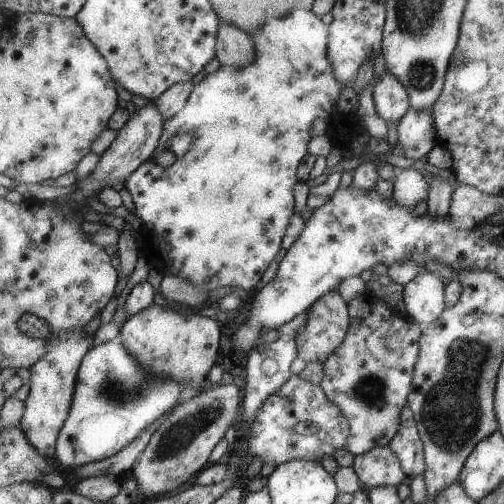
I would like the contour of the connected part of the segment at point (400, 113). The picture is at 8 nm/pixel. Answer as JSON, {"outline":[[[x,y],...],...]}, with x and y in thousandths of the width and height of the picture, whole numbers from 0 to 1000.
{"outline":[[[770,139],[744,155],[742,196],[752,230],[772,246],[790,246],[815,218],[813,187],[792,155]]]}

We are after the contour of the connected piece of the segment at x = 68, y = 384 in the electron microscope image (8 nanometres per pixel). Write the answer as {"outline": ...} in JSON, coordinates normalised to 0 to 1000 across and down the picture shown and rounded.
{"outline":[[[62,621],[50,623],[38,635],[38,655],[54,667],[97,675],[97,698],[77,718],[60,726],[60,744],[52,744],[60,778],[50,794],[52,815],[38,845],[50,857],[54,877],[62,877],[65,889],[77,893],[81,905],[105,913],[113,901],[117,859],[125,853],[141,813],[155,738],[163,730],[165,712],[185,687],[188,661],[169,663],[169,651],[149,651],[141,659],[105,663],[103,645],[93,635]]]}

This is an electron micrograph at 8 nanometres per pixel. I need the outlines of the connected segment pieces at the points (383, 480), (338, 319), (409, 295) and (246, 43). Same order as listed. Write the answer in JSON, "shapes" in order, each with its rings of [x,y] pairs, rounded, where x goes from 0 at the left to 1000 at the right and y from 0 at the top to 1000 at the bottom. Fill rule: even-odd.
{"shapes":[[[[776,883],[744,887],[702,907],[698,923],[726,970],[748,964],[792,964],[804,948],[796,913]]],[[[661,575],[607,617],[613,619],[613,639],[589,659],[591,710],[605,718],[647,718],[692,659],[696,629],[690,603],[671,575]]],[[[867,540],[829,544],[802,575],[808,625],[845,649],[863,639],[885,613],[887,558]]],[[[435,40],[435,67],[429,95],[429,115],[438,129],[478,131],[506,123],[506,87],[502,75],[478,56]]]]}

